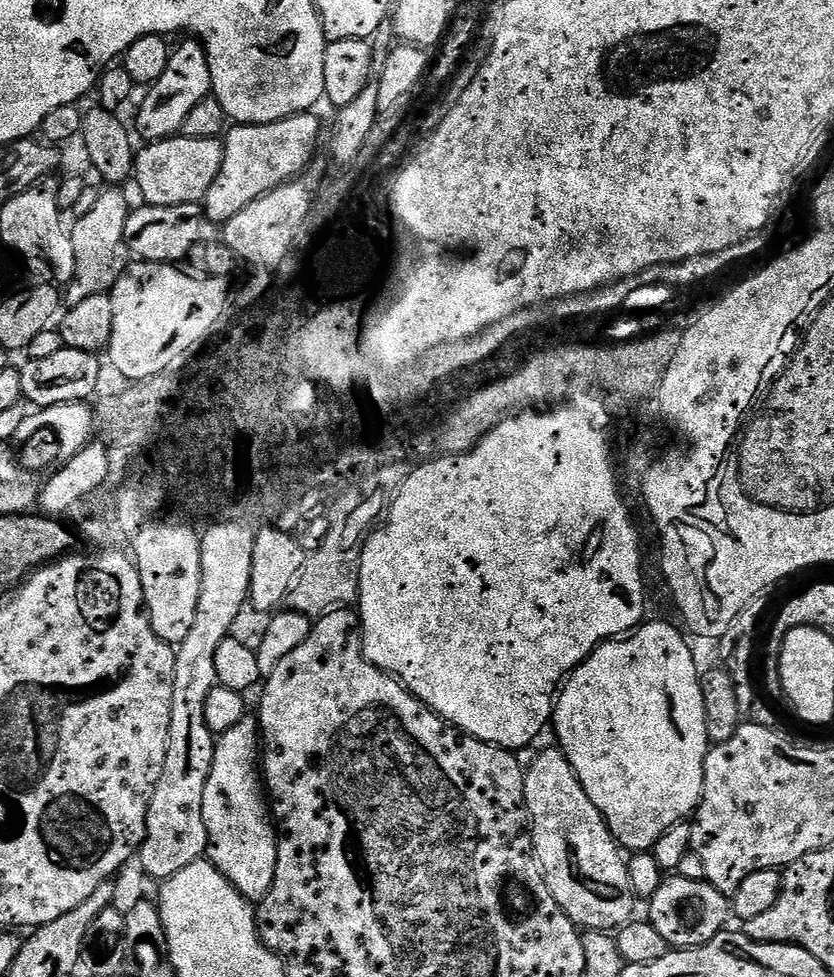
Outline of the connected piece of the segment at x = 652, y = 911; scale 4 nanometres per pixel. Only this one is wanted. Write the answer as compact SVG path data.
M679 874L669 875L660 883L656 893L652 895L652 899L647 901L646 908L648 908L647 923L652 924L654 930L658 930L658 934L662 934L662 938L666 938L668 947L672 950L702 946L706 942L710 942L710 938L714 938L718 933L729 927L729 897L718 891L715 886L705 879L691 880L690 878L682 878Z

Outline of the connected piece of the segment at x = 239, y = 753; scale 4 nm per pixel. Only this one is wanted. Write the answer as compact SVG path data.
M255 715L244 717L234 730L218 737L214 766L206 782L203 814L208 835L207 859L211 860L244 897L253 902L264 899L274 882L277 829L262 783L262 733Z

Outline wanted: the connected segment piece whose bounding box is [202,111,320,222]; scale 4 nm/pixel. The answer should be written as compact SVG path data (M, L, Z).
M311 111L301 112L298 116L287 116L276 124L236 124L229 127L223 141L224 161L218 178L212 184L202 204L213 222L232 220L246 206L255 200L261 200L268 192L283 187L289 181L297 179L313 163L312 155L316 152L316 143L320 140L320 120Z

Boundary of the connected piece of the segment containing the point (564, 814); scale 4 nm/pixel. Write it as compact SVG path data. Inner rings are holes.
M545 747L524 774L534 855L560 909L581 929L611 933L633 919L632 907L638 904L630 886L626 856L613 840L604 815L582 790L564 753L551 747Z

